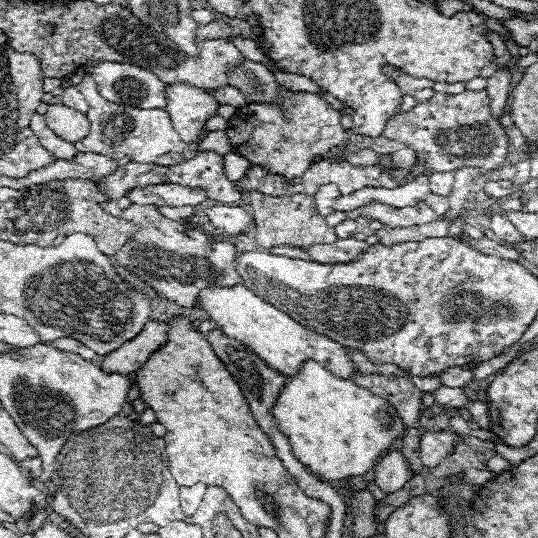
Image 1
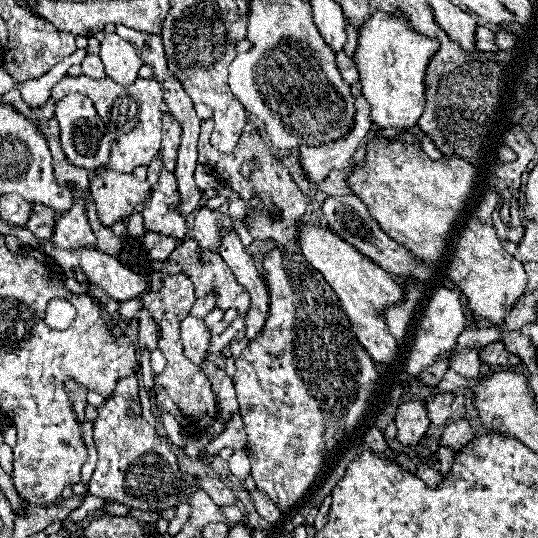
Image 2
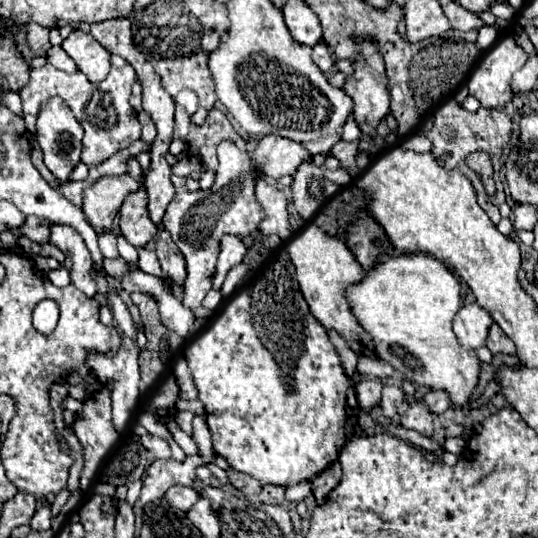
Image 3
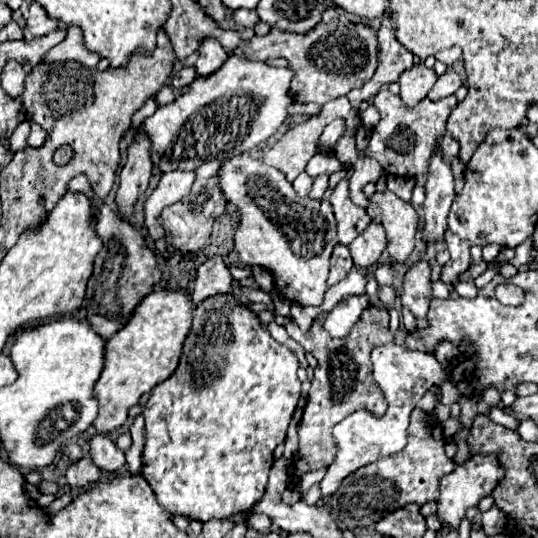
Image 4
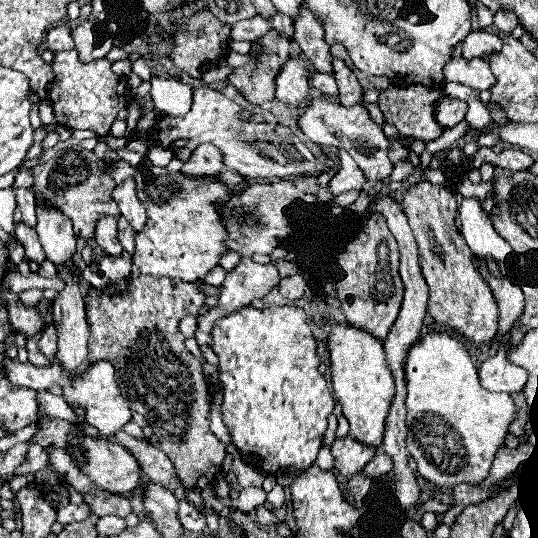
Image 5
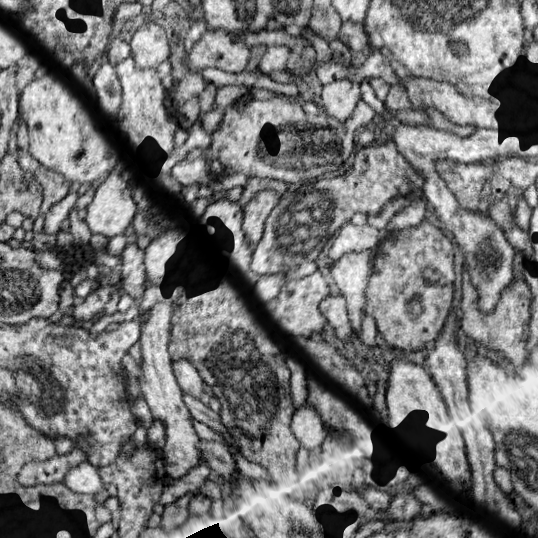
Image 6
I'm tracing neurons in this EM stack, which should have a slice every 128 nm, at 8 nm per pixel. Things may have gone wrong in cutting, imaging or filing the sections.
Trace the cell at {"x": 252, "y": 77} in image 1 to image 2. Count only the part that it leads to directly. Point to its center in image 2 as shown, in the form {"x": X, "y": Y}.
{"x": 122, "y": 283}

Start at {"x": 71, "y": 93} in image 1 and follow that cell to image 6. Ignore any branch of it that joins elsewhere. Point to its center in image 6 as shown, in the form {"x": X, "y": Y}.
{"x": 118, "y": 50}

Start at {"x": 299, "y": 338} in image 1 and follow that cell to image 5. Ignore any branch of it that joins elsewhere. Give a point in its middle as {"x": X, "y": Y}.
{"x": 363, "y": 385}

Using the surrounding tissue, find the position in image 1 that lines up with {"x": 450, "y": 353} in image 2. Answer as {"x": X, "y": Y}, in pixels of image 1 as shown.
{"x": 379, "y": 478}

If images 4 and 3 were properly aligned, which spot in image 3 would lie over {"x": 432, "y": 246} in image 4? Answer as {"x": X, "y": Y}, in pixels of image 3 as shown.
{"x": 75, "y": 225}

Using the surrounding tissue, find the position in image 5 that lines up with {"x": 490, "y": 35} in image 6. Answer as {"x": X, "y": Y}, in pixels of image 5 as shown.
{"x": 436, "y": 35}

